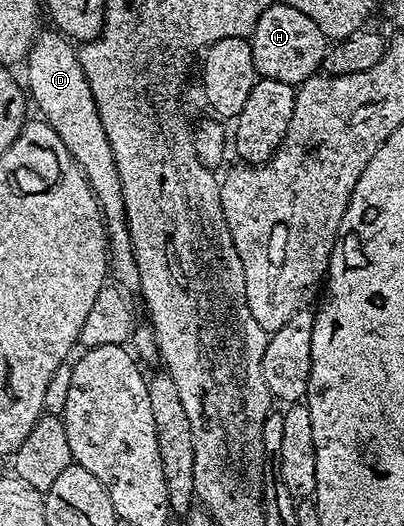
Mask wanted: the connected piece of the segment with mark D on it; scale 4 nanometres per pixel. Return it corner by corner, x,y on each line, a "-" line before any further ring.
53,29
48,30
42,30
34,38
24,60
24,63
26,62
24,82
27,84
32,106
34,103
41,110
40,118
52,127
59,141
63,141
67,153
76,161
77,168
84,173
85,179
89,182
89,190
97,199
97,208
101,211
105,225
107,251
111,256
111,275
112,278
113,275
117,278
116,286
126,292
136,292
141,285
139,269
133,256
133,241
129,236
129,227
125,223
123,189
111,141
107,141
107,129
103,129
103,121
99,117
99,109
91,93
91,85
83,73
80,54
75,49
73,52
74,44
64,35

